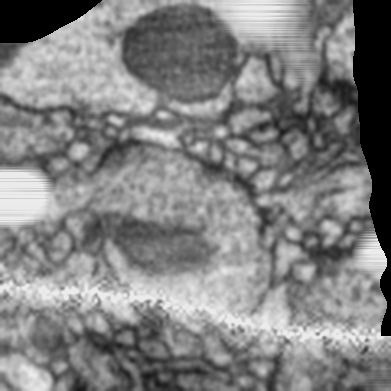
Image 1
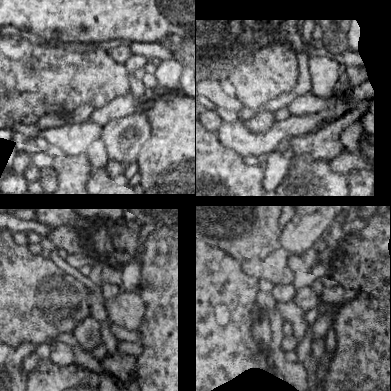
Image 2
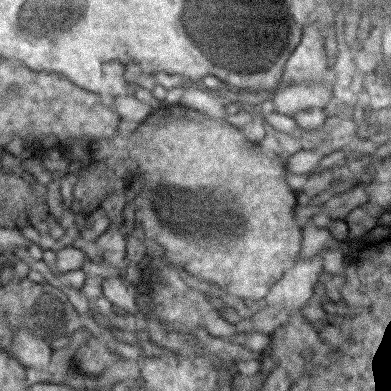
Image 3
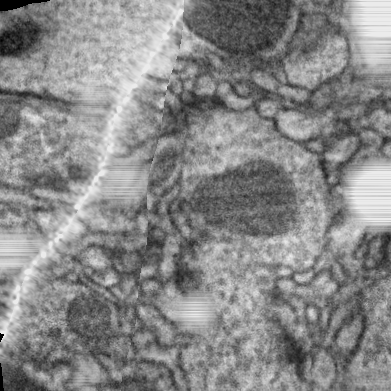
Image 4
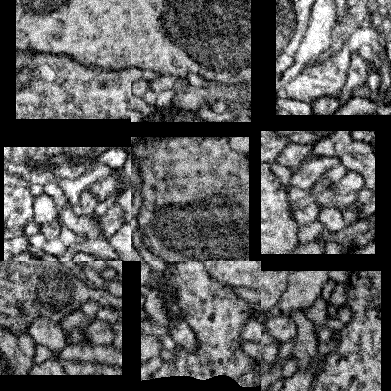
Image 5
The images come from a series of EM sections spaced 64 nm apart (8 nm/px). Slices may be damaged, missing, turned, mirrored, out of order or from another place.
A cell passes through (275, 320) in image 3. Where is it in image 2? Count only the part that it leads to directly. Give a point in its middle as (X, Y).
(306, 299)

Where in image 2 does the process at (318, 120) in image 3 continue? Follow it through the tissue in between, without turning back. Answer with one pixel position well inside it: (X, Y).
(264, 121)

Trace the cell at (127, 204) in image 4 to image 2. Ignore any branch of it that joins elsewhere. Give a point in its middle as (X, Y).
(97, 153)

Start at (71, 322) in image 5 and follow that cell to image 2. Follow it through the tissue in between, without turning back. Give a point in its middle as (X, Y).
(88, 333)

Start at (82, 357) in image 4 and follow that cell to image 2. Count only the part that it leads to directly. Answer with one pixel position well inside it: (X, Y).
(62, 355)

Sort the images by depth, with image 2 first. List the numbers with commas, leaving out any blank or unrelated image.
2, 4, 5, 3, 1

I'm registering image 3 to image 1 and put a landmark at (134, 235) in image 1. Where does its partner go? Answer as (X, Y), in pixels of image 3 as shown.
(166, 196)

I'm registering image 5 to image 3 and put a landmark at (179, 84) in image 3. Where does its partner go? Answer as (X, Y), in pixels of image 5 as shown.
(168, 86)

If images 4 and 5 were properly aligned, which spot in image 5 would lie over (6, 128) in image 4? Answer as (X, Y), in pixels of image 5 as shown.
(21, 85)

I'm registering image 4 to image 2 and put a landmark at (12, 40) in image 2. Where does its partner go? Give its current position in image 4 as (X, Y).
(33, 108)

